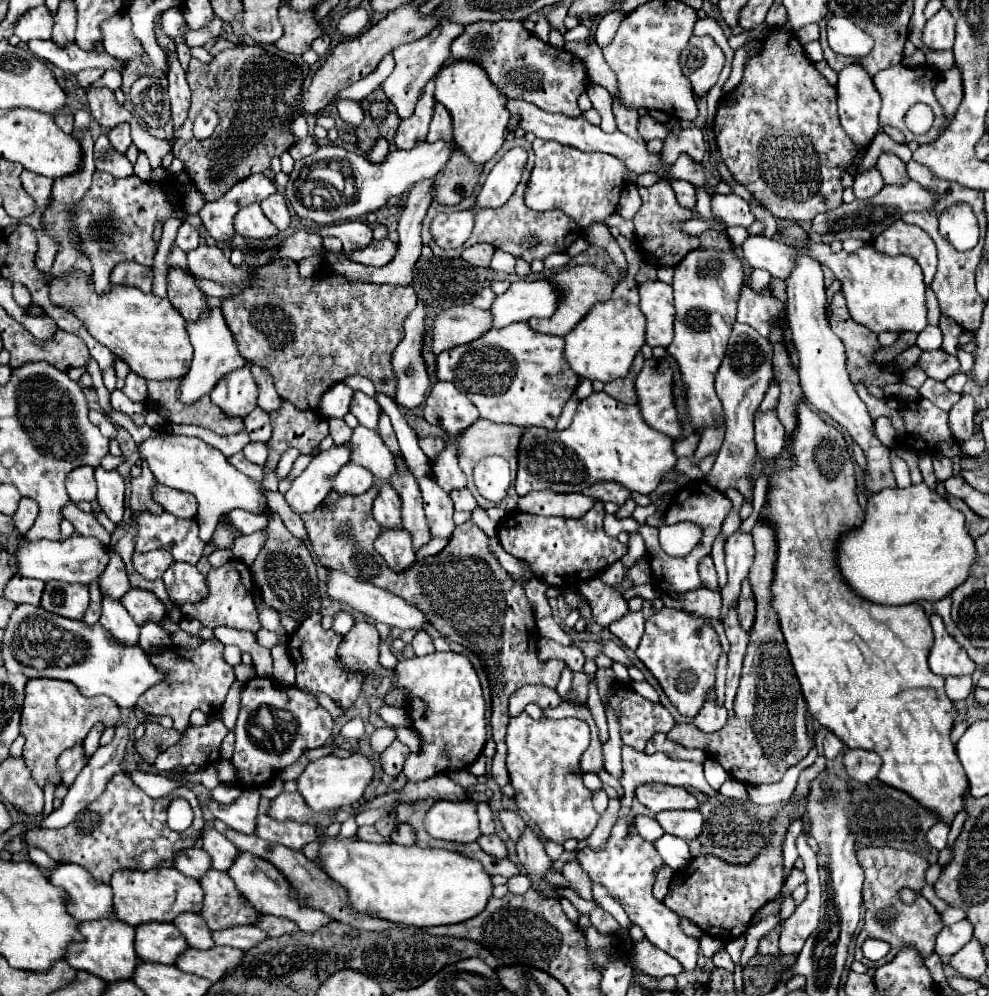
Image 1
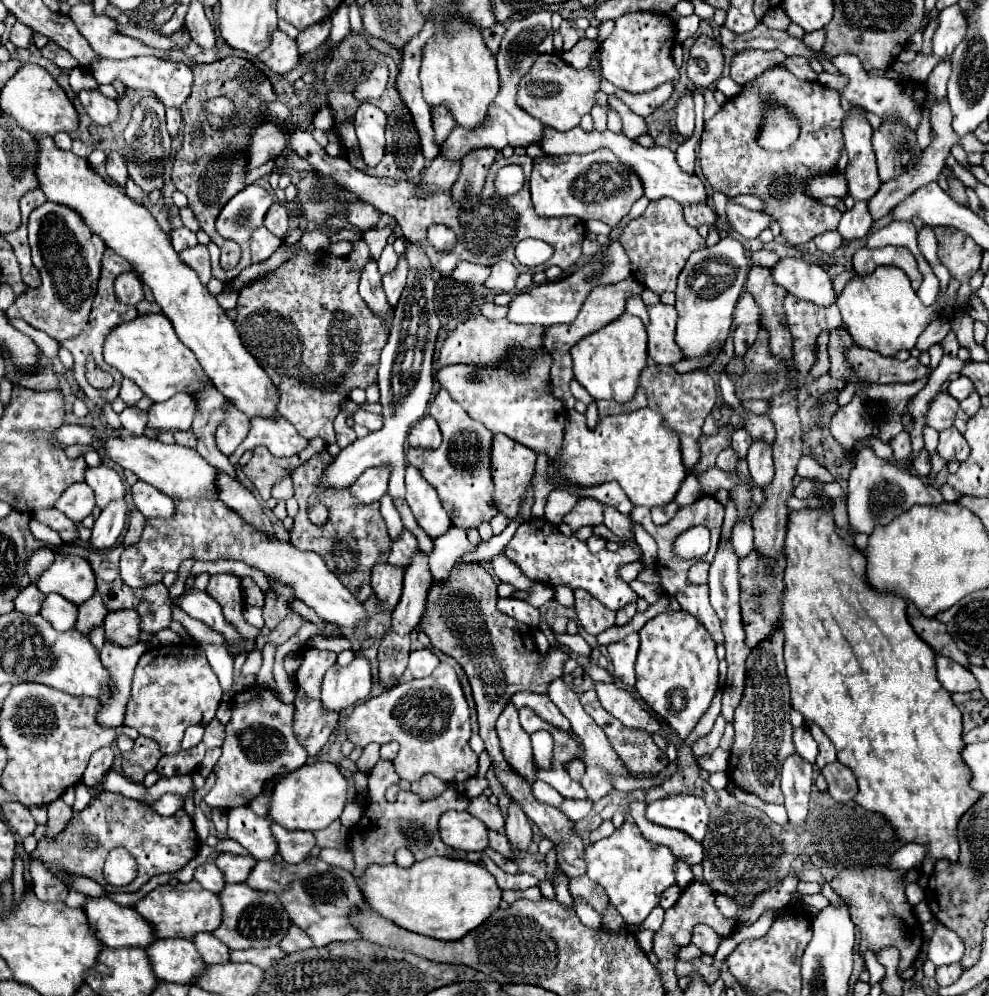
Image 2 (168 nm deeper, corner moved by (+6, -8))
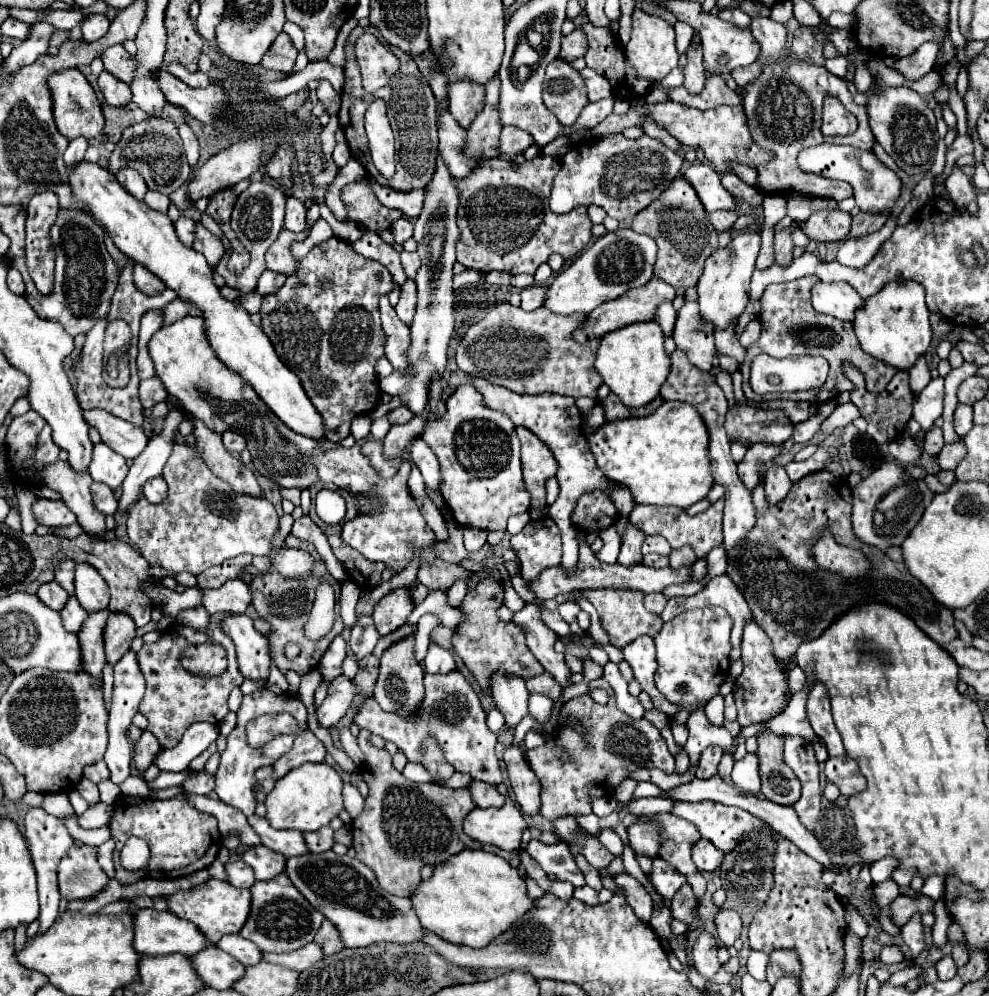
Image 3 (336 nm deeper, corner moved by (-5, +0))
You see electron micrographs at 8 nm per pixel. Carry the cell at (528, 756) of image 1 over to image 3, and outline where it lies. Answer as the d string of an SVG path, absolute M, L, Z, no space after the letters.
M497 674L493 684L493 700L495 706L503 712L505 724L515 728L527 716L527 688L523 678Z

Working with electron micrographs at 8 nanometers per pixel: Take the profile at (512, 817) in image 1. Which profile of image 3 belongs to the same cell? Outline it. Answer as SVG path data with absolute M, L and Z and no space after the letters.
M471 782L469 786L471 790L471 796L473 796L473 802L479 806L479 808L489 808L489 806L495 806L495 808L501 808L505 804L505 796L497 792L495 786L487 784L487 782Z

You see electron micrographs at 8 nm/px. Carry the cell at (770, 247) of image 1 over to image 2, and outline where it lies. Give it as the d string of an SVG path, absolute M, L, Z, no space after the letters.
M782 258L780 264L772 268L772 276L790 294L816 306L830 306L838 298L824 268L814 262L806 262L804 258Z

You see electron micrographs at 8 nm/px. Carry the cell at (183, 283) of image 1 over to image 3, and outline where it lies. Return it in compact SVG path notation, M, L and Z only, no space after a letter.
M77 162L69 170L69 186L73 198L87 206L87 210L103 224L113 244L123 254L127 254L137 264L145 266L149 272L157 274L157 278L161 278L167 288L177 292L177 296L183 302L193 304L203 312L201 318L205 322L205 334L215 356L231 372L239 374L247 384L251 384L257 396L271 408L271 412L285 426L309 438L323 436L319 412L307 398L299 382L299 376L279 360L269 338L261 332L257 324L251 322L249 312L243 310L241 304L229 302L221 296L219 288L213 282L213 270L207 266L207 260L203 258L203 254L179 242L175 226L165 212L153 210L145 204L145 200L133 198L133 194L129 194L107 168L95 162Z

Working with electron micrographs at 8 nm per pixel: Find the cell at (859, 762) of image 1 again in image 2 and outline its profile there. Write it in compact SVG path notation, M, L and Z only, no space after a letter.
M832 762L822 768L822 776L826 778L828 792L836 802L852 800L858 794L856 776L848 766L844 766L840 762Z

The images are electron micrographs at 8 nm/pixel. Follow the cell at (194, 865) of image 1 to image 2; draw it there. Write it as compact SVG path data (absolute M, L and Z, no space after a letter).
M206 862L206 864L198 866L196 872L194 872L194 878L196 878L206 890L210 890L210 892L214 892L214 894L218 894L220 888L226 886L226 882L224 882L224 872L222 872L220 868L216 868L214 862Z

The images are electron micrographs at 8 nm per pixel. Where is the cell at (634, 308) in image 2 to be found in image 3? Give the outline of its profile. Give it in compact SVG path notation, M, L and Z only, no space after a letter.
M663 302L661 306L657 306L657 314L655 314L655 320L659 322L659 326L663 328L663 334L665 336L671 336L671 330L673 330L673 324L675 324L675 308L671 302Z

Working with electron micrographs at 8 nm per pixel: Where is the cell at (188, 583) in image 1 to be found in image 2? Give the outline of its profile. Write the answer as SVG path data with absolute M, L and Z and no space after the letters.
M188 590L186 594L182 594L176 600L176 606L180 606L188 616L208 624L208 628L222 634L224 636L224 646L232 656L238 656L238 650L234 650L238 644L246 646L244 654L248 654L248 652L252 652L256 648L254 640L244 638L242 634L238 634L238 630L234 630L234 626L230 622L226 622L224 614L220 610L220 604L214 598L210 598L206 592Z

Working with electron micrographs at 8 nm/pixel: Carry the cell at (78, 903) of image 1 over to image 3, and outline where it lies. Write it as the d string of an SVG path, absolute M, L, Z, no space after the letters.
M137 910L133 914L133 948L139 954L149 954L149 956L163 956L163 954L173 954L181 952L183 956L195 954L203 946L209 946L207 940L203 940L203 934L197 930L195 924L189 920L177 918L171 912L159 912L159 910Z

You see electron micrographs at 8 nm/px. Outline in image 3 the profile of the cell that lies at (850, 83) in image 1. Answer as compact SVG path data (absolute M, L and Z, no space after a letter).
M824 142L819 146L815 146L815 148L803 150L799 154L799 166L805 172L819 172L819 174L829 176L829 178L843 176L843 178L837 178L837 180L845 180L853 186L855 202L865 212L879 212L879 210L893 208L895 200L899 198L899 192L901 192L899 176L889 166L885 166L873 150L853 150L852 146Z

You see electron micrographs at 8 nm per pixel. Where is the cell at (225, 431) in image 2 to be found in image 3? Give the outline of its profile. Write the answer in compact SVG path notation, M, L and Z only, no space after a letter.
M225 432L223 434L223 444L229 452L241 452L245 446L247 446L247 438L243 434L237 434L237 432Z

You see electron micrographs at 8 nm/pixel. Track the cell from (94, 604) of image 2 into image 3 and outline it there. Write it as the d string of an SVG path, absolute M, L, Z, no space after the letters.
M97 610L87 616L79 630L79 642L83 650L83 660L89 674L101 678L101 668L105 664L105 644L103 644L103 630L107 624L109 610Z

